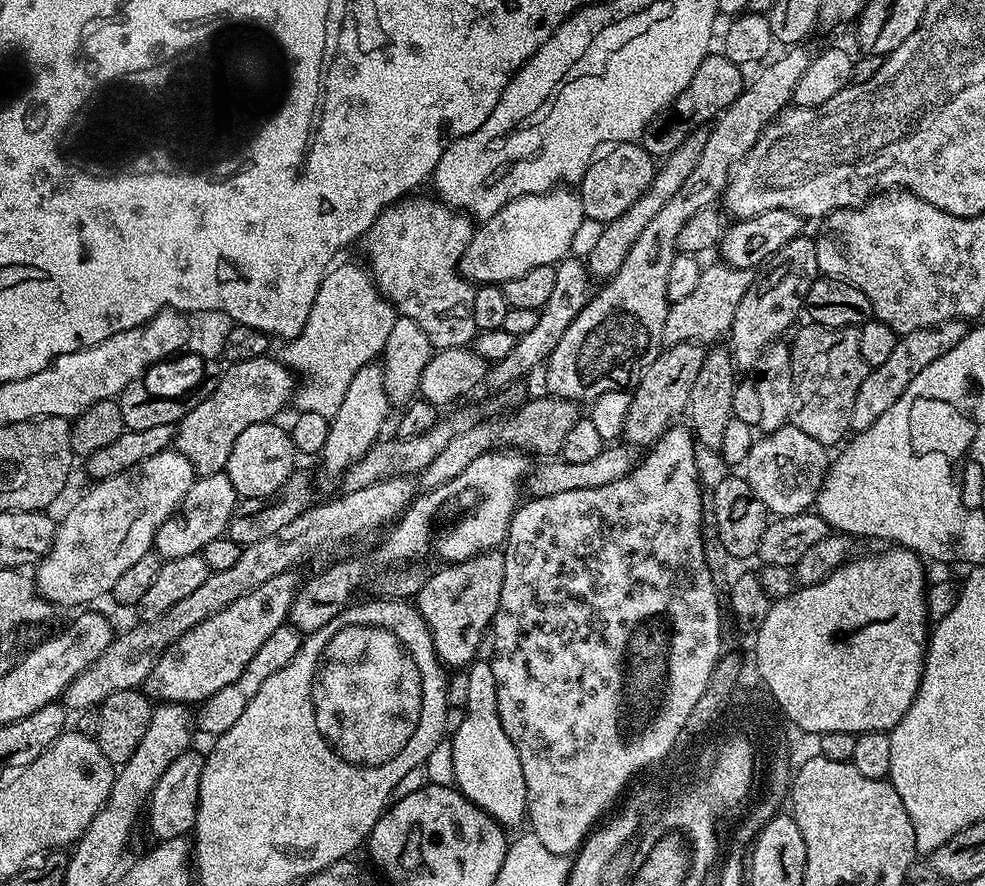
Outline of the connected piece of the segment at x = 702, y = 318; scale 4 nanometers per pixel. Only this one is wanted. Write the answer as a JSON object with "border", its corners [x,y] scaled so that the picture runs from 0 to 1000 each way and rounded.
{"border":[[[726,296],[720,300],[712,301],[709,323],[705,323],[705,328],[691,339],[684,339],[679,342],[678,353],[676,354],[676,368],[672,368],[672,381],[675,389],[680,388],[705,388],[710,386],[712,389],[719,391],[730,381],[738,380],[743,372],[745,354],[749,350],[749,341],[753,341],[753,332],[763,322],[764,308],[758,302],[743,302],[734,296]]]}

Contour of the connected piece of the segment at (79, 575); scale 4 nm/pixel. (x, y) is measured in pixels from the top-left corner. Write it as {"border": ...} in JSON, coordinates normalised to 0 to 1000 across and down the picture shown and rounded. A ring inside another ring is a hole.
{"border":[[[172,508],[156,512],[156,517],[148,517],[132,530],[124,530],[124,535],[116,535],[116,540],[98,542],[93,552],[70,576],[57,594],[57,606],[44,632],[35,641],[37,667],[54,684],[62,682],[65,686],[73,686],[76,682],[89,684],[92,677],[101,673],[109,674],[114,667],[116,657],[131,639],[136,639],[140,630],[151,626],[155,622],[158,596],[173,585],[185,562],[193,553],[193,549],[201,541],[195,529],[194,521],[183,510]]]}

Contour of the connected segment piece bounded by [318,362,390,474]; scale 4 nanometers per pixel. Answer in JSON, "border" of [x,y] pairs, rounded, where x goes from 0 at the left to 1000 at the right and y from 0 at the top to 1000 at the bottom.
{"border":[[[379,409],[368,413],[355,427],[355,437],[351,440],[351,449],[347,449],[347,458],[343,458],[343,467],[339,467],[333,475],[333,493],[331,503],[325,509],[324,523],[329,523],[333,533],[348,535],[355,525],[363,521],[368,512],[383,497],[387,495],[390,477],[394,474],[396,457],[392,436],[390,435],[390,418],[385,410]]]}

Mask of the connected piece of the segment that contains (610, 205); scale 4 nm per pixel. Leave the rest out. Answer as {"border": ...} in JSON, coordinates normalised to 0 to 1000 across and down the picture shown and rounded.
{"border":[[[653,161],[620,164],[612,174],[606,175],[589,202],[587,216],[594,245],[616,254],[635,242],[660,210],[667,191],[667,182],[654,168]]]}

